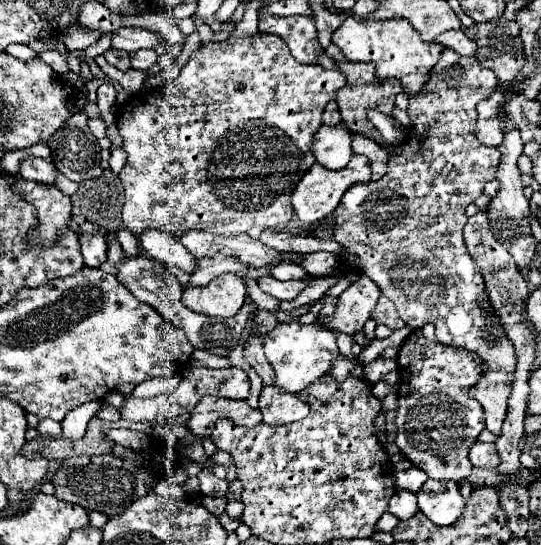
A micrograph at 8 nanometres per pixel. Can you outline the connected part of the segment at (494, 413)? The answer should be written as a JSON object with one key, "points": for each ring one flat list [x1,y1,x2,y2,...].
{"points":[[444,47,438,63,432,67,424,83,424,91,410,97,410,131,416,133,412,133,388,157,388,171,382,179,352,185,344,193,340,207,336,207,336,211,328,219,336,223,334,239,342,247,346,247,348,253,358,255,362,273,368,275,376,285,380,285,380,291,396,305,400,319,408,327,424,327,426,323,432,323,436,327,436,337,440,343,478,355,482,375,480,381,470,387,470,395,484,407,486,429,494,435,500,435,500,427,508,409,516,355,496,309,486,311,478,303,480,295,484,293,484,279,474,259,468,255,462,239,462,229,468,221,464,209,468,207,468,203,474,203,482,195,484,183,496,177,500,161,500,151,482,145,474,135,476,103,486,99,496,83,498,79,494,71,484,69,478,59,456,55,456,51]]}

